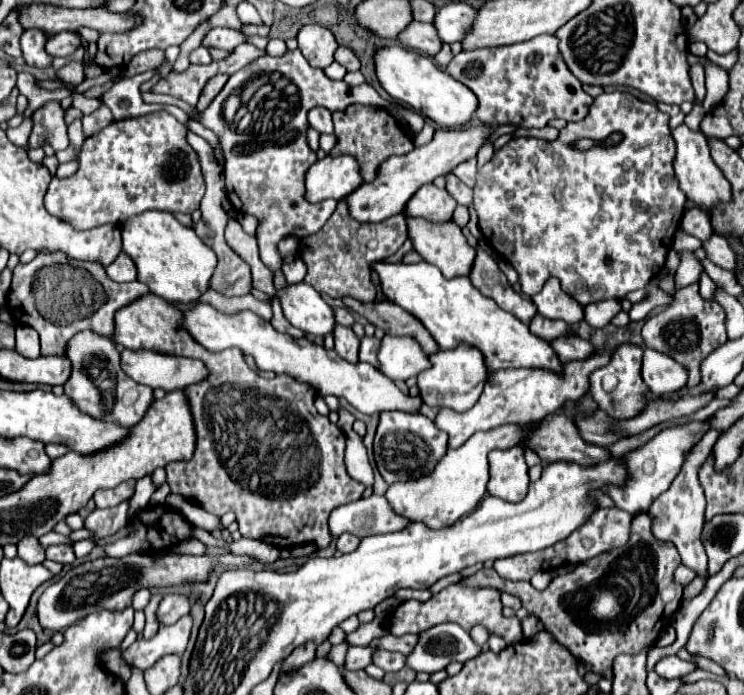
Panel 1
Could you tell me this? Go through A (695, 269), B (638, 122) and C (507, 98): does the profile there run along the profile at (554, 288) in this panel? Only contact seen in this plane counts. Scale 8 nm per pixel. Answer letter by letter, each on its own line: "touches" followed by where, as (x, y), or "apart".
A: apart
B: touches (561, 288)
C: apart

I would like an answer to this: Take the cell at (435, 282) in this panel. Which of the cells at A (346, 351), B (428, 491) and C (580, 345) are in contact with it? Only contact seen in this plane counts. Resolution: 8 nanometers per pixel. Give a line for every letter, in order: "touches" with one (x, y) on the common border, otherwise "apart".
A: apart
B: apart
C: touches (555, 353)

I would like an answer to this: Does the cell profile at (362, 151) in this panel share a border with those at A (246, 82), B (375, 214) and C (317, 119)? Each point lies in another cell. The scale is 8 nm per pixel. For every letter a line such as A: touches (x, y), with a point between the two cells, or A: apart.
A: touches (362, 104)
B: touches (386, 160)
C: touches (332, 122)

